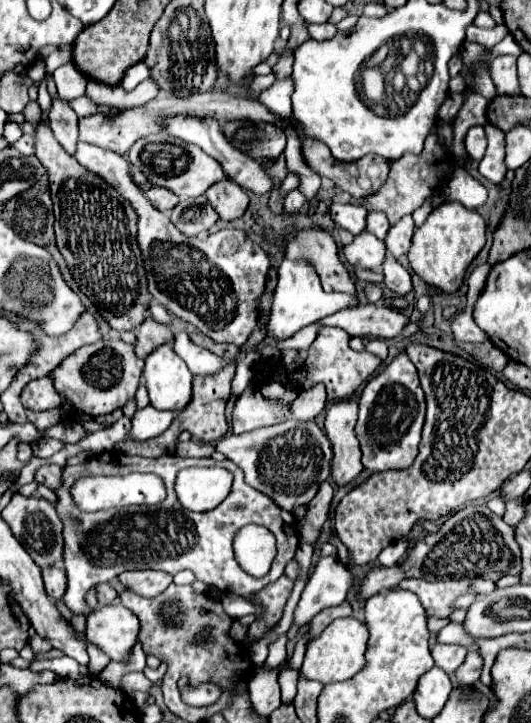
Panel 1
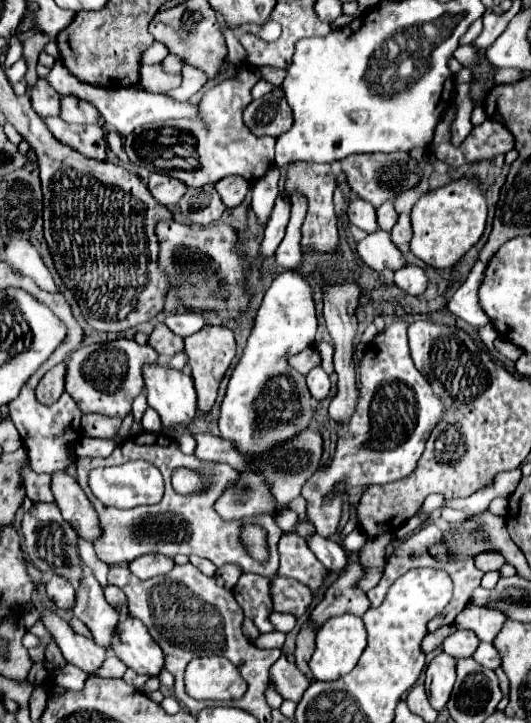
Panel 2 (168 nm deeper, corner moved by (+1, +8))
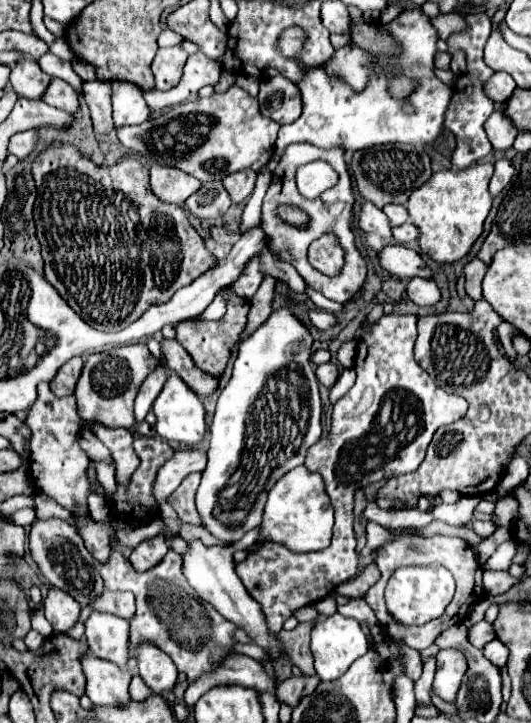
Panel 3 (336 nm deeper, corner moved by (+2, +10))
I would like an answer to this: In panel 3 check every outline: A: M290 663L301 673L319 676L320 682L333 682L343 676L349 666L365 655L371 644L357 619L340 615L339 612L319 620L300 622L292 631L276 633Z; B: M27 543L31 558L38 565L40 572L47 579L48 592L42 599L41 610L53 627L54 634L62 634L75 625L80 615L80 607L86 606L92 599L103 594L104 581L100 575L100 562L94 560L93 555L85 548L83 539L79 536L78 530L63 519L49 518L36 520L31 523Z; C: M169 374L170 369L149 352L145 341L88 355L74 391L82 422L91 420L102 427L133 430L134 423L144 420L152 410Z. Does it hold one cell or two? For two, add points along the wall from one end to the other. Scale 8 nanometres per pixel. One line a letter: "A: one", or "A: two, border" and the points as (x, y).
A: two, border (318, 620), (309, 633), (309, 648), (313, 657), (313, 669), (316, 675)
B: two, border (49, 586), (56, 586), (66, 591), (81, 606)
C: two, border (162, 362), (139, 386), (133, 402), (133, 416), (136, 421)

